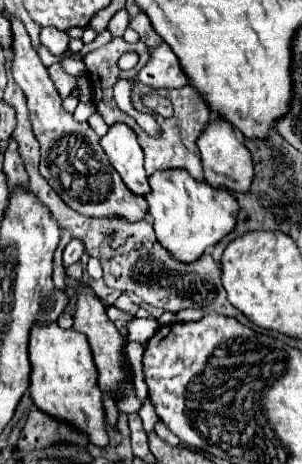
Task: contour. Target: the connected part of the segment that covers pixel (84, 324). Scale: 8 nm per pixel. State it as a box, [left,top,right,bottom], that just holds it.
[65,276,141,414]

